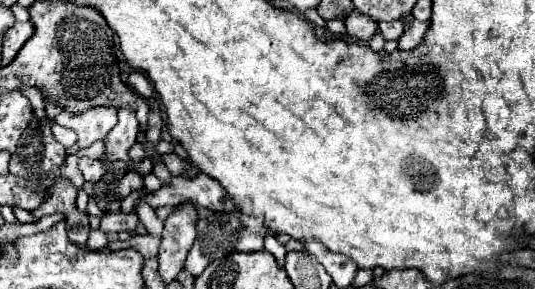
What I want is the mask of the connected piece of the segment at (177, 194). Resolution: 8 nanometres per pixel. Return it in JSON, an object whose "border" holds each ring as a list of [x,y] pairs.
{"border":[[[200,173],[194,179],[172,177],[166,185],[162,185],[154,193],[148,193],[142,201],[146,201],[152,209],[192,201],[194,205],[206,207],[212,211],[236,211],[232,201],[226,197],[224,189],[204,173]]]}

